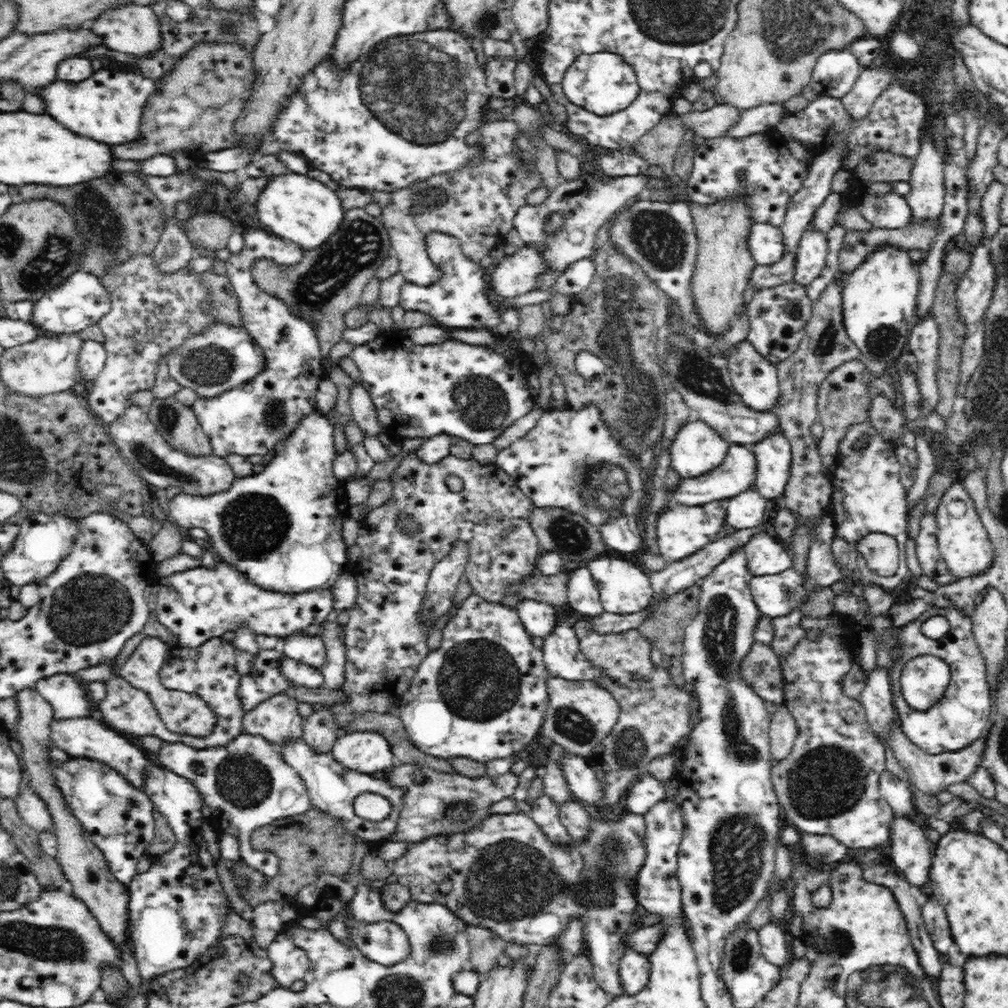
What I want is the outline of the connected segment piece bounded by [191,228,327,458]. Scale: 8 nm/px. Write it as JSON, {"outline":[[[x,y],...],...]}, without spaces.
{"outline":[[[246,228],[243,232],[244,247],[240,252],[232,253],[225,262],[225,278],[231,283],[239,303],[240,326],[249,331],[253,341],[262,347],[265,370],[236,390],[209,399],[196,399],[191,405],[202,430],[210,437],[213,454],[217,457],[229,454],[240,454],[244,458],[256,454],[262,457],[276,448],[300,424],[301,418],[316,410],[316,389],[327,373],[312,325],[293,316],[282,300],[262,292],[251,274],[256,260],[269,259],[290,267],[302,260],[305,251],[265,228]]]}

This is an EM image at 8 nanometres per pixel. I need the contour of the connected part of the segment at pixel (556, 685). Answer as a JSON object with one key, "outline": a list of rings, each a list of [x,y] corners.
{"outline":[[[548,677],[549,702],[543,726],[538,738],[534,741],[540,743],[540,737],[562,746],[566,752],[586,758],[592,754],[593,749],[609,736],[617,725],[620,715],[618,700],[610,694],[609,690],[602,689],[592,681],[566,681],[560,677]]]}

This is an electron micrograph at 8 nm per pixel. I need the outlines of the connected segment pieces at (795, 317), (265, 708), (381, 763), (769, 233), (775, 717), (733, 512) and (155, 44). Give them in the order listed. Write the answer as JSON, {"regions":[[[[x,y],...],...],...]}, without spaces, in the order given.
{"regions":[[[[793,281],[775,288],[756,290],[753,294],[753,300],[747,305],[747,315],[750,323],[746,340],[750,341],[750,344],[764,358],[767,358],[775,365],[786,360],[798,348],[800,341],[806,334],[806,326],[812,317],[814,302],[808,298],[804,289],[804,285]]],[[[286,692],[272,696],[245,712],[241,718],[243,732],[264,737],[275,749],[289,739],[303,737],[304,719],[298,712],[299,703]]],[[[377,731],[342,734],[333,745],[331,757],[344,769],[373,776],[384,774],[396,763],[388,738]]],[[[753,222],[749,232],[749,252],[756,265],[770,265],[781,260],[785,254],[785,240],[780,227]]],[[[785,704],[778,705],[774,714],[771,714],[769,727],[771,759],[773,762],[785,760],[792,751],[798,726]]],[[[750,487],[726,500],[727,516],[725,523],[735,530],[758,527],[765,518],[766,499]]],[[[123,3],[122,7],[107,7],[106,12],[96,19],[92,30],[108,49],[130,54],[133,58],[152,58],[163,47],[160,31],[160,19],[152,6],[140,6],[136,3]]]]}

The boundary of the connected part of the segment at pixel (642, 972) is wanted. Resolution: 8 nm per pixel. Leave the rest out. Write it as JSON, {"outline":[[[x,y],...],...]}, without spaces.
{"outline":[[[626,942],[623,957],[618,968],[622,990],[626,997],[632,997],[645,988],[649,981],[650,963],[648,955],[634,951]]]}

